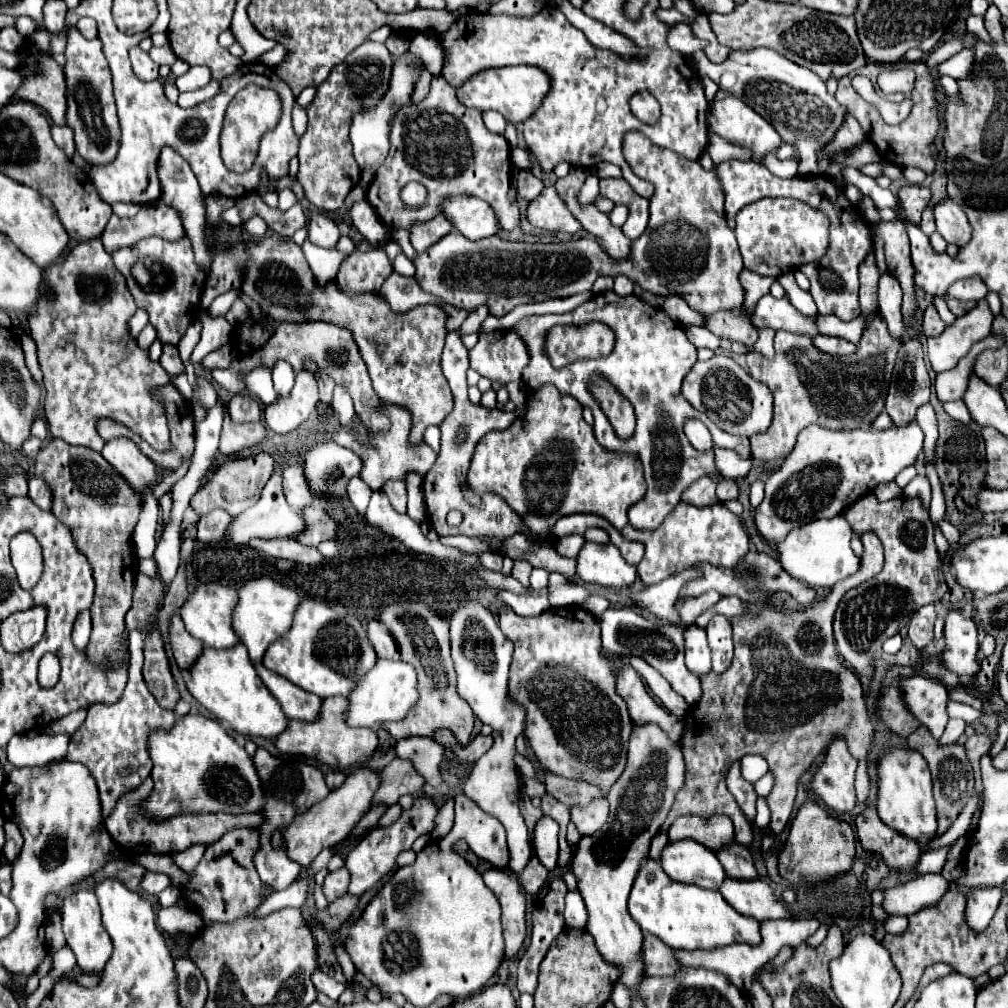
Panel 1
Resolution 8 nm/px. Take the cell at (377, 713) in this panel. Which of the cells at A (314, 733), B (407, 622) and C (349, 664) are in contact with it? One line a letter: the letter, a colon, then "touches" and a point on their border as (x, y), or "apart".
A: touches (349, 724)
B: touches (416, 690)
C: touches (360, 677)

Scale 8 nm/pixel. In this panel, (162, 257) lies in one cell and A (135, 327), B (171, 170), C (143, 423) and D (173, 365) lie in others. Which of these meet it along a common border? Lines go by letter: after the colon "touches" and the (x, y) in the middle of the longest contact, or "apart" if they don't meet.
A: touches (145, 311)
B: touches (191, 246)
C: touches (124, 280)
D: touches (169, 343)

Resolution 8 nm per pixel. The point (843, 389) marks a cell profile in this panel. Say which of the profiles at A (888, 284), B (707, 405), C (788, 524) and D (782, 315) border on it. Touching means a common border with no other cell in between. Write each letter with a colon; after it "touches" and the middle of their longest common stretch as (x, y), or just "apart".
A: touches (887, 327)
B: touches (772, 401)
C: touches (821, 427)
D: touches (795, 332)

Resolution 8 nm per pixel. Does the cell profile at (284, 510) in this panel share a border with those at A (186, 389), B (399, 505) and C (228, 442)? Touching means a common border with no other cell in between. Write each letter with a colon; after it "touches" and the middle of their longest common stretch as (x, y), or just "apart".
A: apart
B: apart
C: apart

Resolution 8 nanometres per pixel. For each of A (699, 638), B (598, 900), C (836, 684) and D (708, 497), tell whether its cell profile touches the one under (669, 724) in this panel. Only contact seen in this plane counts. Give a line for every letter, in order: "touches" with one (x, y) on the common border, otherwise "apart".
A: apart
B: touches (658, 726)
C: touches (681, 730)
D: apart

